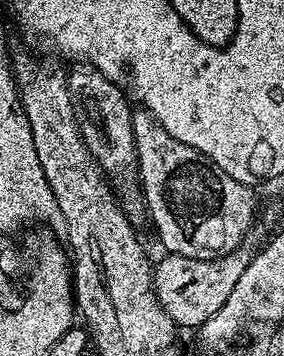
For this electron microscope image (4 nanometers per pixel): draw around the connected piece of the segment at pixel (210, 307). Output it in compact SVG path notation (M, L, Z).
M247 249L232 251L228 255L218 255L207 259L195 259L185 255L171 253L163 256L161 263L157 262L154 267L152 280L156 286L156 296L170 313L170 317L176 322L177 328L192 327L199 329L222 305L226 305L226 297L234 290L238 277L246 270L246 265L252 260L253 252Z

